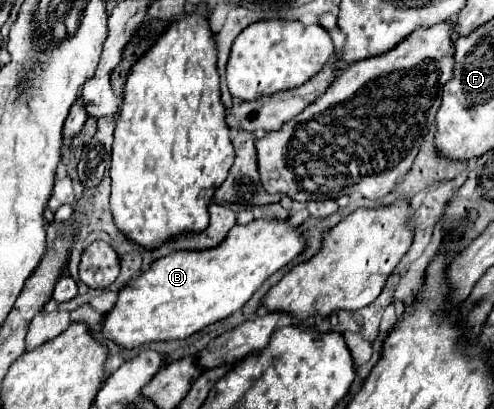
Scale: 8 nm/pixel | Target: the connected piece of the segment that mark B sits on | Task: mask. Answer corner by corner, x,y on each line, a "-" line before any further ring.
253,220
247,226
233,226
225,236
221,246
213,250
179,250
171,252
151,264
147,272
143,272
133,284
127,284
119,290
119,298
111,312
105,314
101,324
101,334
107,340
113,340
123,350
141,348
151,342
159,340
177,340
187,338
205,326
231,316
233,312
241,310
243,304
253,296
253,292
277,270
289,264
297,254
305,248
305,238
301,232
287,222
277,220

